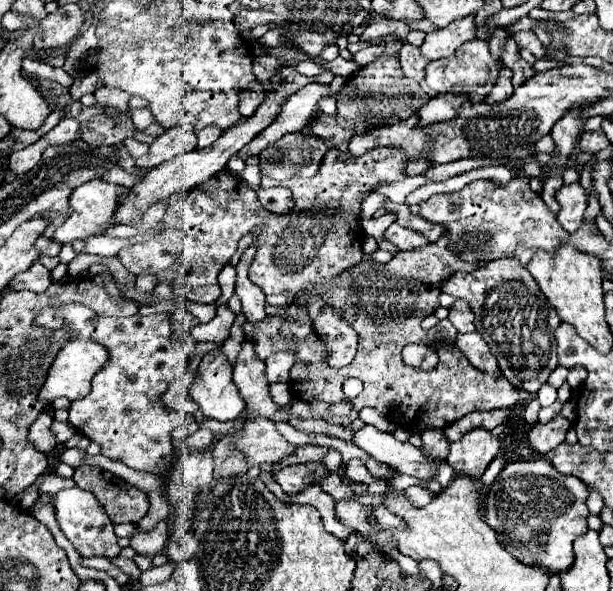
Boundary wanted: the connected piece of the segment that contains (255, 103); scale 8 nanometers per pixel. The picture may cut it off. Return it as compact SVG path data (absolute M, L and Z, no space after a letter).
M253 81L253 85L249 85L247 91L241 91L241 101L239 101L239 111L243 117L251 117L255 113L255 109L263 103L265 99L265 91L261 87L261 81Z

